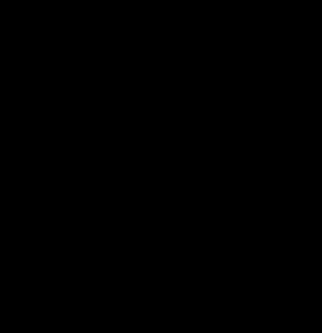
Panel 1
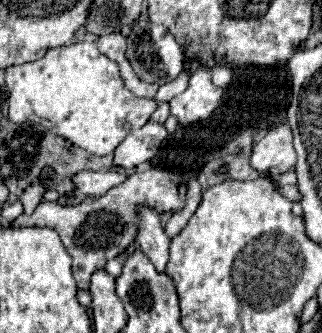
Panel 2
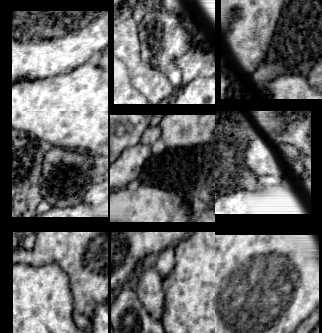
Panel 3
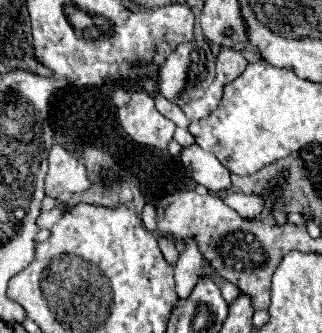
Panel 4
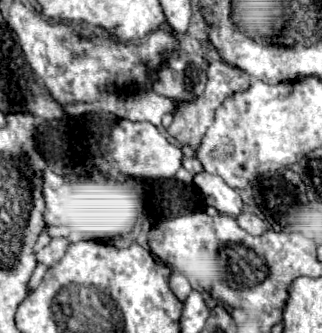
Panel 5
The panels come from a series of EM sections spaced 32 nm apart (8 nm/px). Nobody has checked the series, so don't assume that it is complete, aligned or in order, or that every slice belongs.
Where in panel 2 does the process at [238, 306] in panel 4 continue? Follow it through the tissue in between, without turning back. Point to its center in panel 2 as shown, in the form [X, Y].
[108, 316]

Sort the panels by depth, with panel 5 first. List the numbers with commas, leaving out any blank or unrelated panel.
5, 3, 4, 2

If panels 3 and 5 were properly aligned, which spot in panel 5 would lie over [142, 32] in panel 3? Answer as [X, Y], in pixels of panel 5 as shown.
[204, 75]

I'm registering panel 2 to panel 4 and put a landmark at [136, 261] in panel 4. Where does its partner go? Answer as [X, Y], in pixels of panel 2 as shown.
[207, 239]

